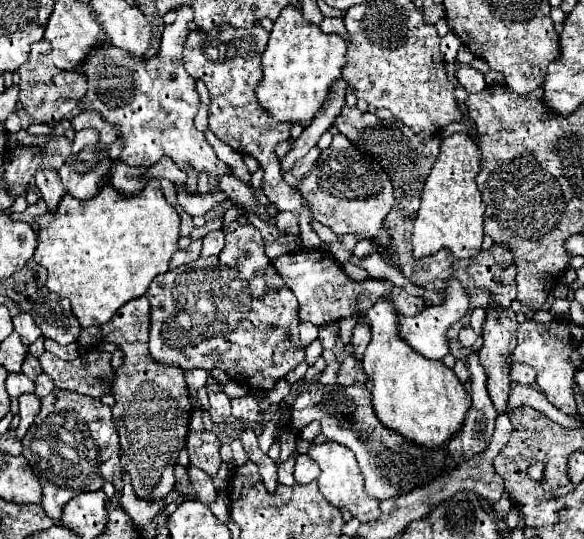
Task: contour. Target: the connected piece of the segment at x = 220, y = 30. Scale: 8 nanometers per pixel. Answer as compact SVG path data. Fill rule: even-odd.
M219 25L211 31L191 31L183 49L183 65L189 75L201 79L207 85L211 105L209 105L209 129L227 145L231 145L237 153L247 153L259 161L265 171L263 191L265 195L281 209L293 211L299 217L303 249L317 249L321 245L317 233L311 227L313 213L305 205L301 193L287 185L281 177L279 159L275 157L275 145L289 139L291 125L279 123L267 117L267 113L259 107L255 97L255 87L261 81L261 55L265 51L269 33L261 27L235 29L233 25Z

